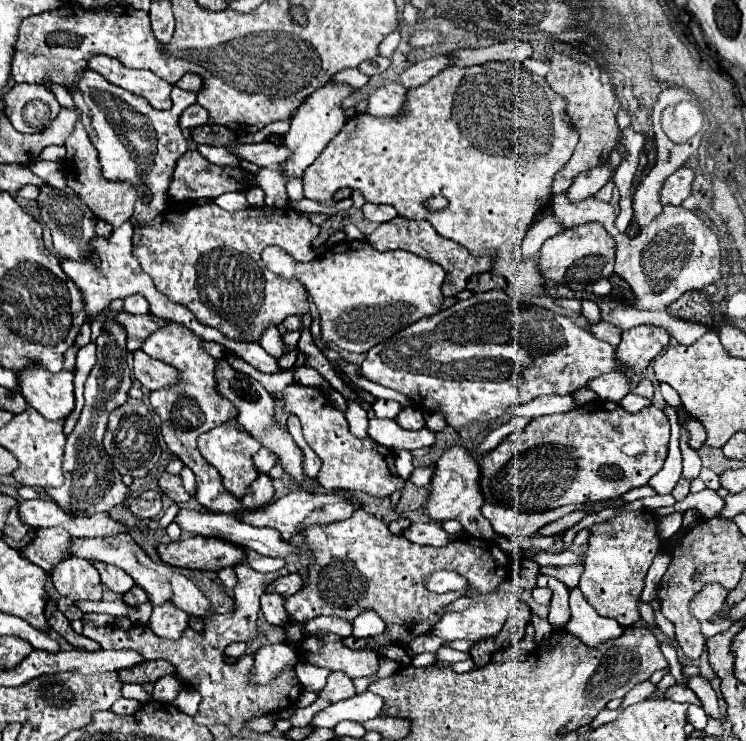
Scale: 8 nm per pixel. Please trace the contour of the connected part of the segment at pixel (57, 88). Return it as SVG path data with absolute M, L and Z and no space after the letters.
M49 83L48 88L49 90L51 90L51 92L53 92L61 107L75 108L75 105L74 105L73 99L71 98L70 93L68 93L68 91L63 86Z

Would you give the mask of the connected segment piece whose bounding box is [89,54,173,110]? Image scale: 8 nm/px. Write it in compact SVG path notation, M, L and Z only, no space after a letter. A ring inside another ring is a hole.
M95 54L89 60L89 68L105 76L115 86L121 86L123 90L145 98L153 108L157 110L169 110L173 106L171 102L171 84L157 78L149 70L129 70L119 60L107 56L107 54Z

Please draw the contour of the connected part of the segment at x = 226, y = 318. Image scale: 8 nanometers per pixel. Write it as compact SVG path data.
M213 202L191 206L189 210L175 212L165 210L163 216L151 220L143 228L135 230L135 258L139 260L143 272L147 272L155 288L169 300L185 306L195 314L195 318L211 328L217 328L225 338L235 342L259 342L263 332L271 326L279 326L287 316L301 316L309 312L307 292L299 282L283 280L267 270L261 260L261 250L265 246L277 244L289 252L299 262L311 262L319 256L313 240L319 234L319 226L311 224L305 214L299 214L291 206L285 208L247 208L239 212L227 212Z

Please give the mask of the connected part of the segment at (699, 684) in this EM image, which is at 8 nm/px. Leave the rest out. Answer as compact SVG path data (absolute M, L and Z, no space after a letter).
M691 676L687 686L697 694L697 698L703 702L703 710L707 714L711 714L713 718L721 718L721 712L719 712L719 706L717 706L717 696L715 696L715 690L711 688L711 684L701 678L701 676Z

